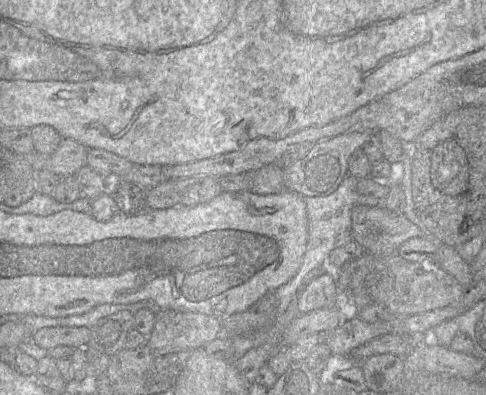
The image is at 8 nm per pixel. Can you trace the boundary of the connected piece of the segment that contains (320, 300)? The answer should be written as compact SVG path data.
M328 272L322 273L303 285L297 298L298 315L305 315L329 306L328 304L335 299L336 285L337 282Z

